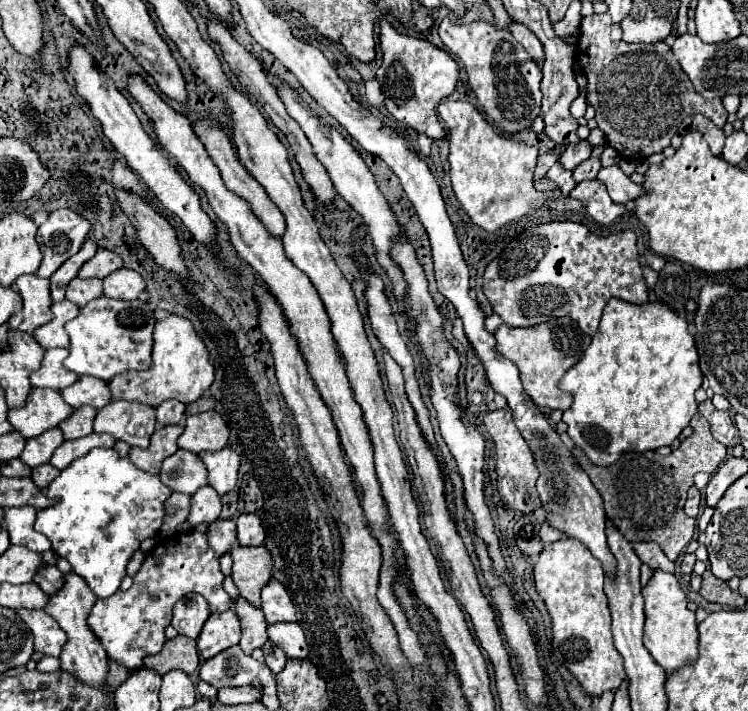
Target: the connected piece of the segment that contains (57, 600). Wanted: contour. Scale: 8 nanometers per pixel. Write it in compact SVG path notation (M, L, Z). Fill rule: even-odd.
M75 572L65 576L65 586L51 596L49 606L45 608L45 612L55 618L55 622L61 626L61 630L65 630L67 634L67 642L61 650L61 668L71 672L73 676L77 676L81 682L91 684L91 686L105 686L105 674L107 674L107 654L101 646L101 642L97 642L93 630L89 630L87 624L87 616L89 610L95 606L97 596L89 590L89 586L85 584L85 580L81 580Z

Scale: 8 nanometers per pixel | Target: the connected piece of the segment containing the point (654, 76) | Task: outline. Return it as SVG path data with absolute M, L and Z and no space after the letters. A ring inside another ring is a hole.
M593 14L581 20L577 60L587 76L587 102L595 108L597 126L605 132L607 144L623 158L645 160L655 152L663 152L685 116L703 114L719 128L727 122L721 98L701 98L665 42L645 46L611 40L609 14ZM629 96L633 96L633 106Z

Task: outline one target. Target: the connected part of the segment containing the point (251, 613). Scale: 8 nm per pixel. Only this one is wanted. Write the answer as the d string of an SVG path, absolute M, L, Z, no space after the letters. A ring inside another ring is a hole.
M245 598L235 600L235 612L239 614L243 636L241 636L241 650L245 654L251 654L255 648L263 648L263 644L269 640L267 636L267 622L259 608L251 606Z

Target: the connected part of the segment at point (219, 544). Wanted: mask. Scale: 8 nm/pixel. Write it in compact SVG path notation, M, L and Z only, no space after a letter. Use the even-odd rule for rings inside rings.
M215 520L213 524L209 524L207 530L207 538L209 538L209 546L213 548L213 552L221 558L223 554L227 554L235 540L237 540L237 528L233 520Z

